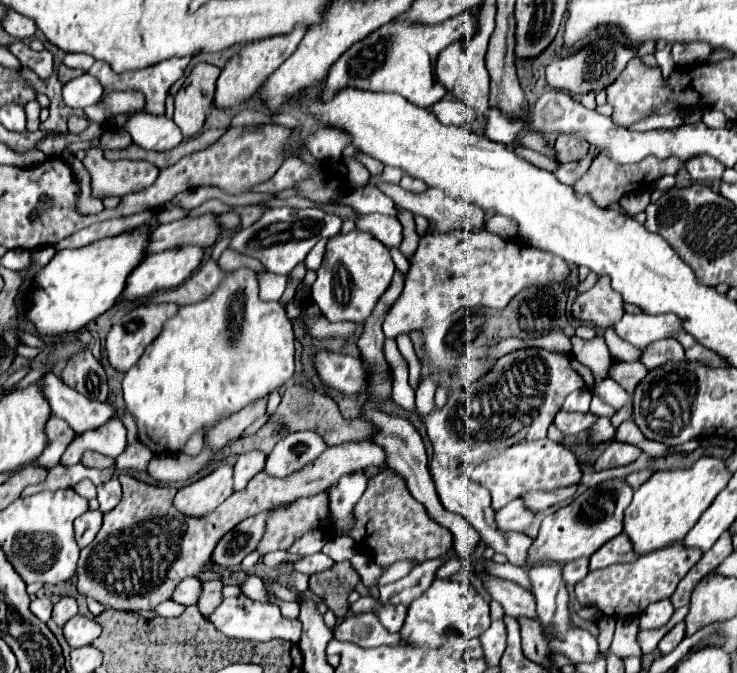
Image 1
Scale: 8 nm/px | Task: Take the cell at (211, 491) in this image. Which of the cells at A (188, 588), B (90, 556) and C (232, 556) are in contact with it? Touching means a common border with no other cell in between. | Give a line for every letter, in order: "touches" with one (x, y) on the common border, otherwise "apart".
A: apart
B: touches (193, 515)
C: apart

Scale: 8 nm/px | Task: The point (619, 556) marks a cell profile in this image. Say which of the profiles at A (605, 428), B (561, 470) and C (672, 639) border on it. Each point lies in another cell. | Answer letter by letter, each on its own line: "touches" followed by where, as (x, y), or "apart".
A: apart
B: apart
C: apart

